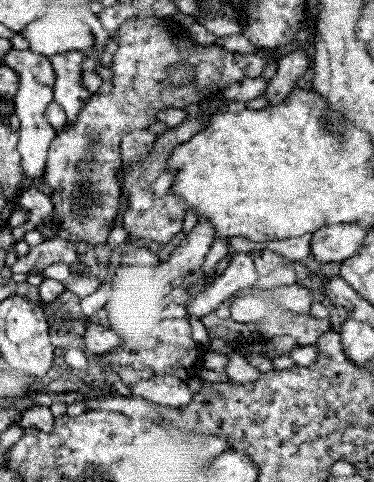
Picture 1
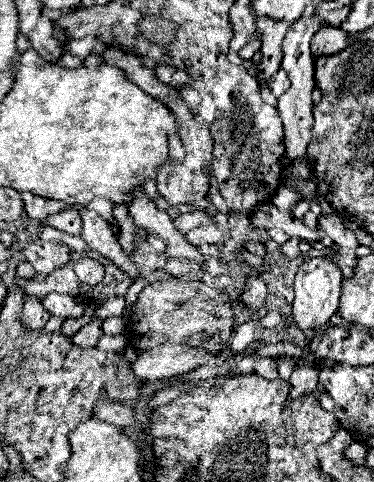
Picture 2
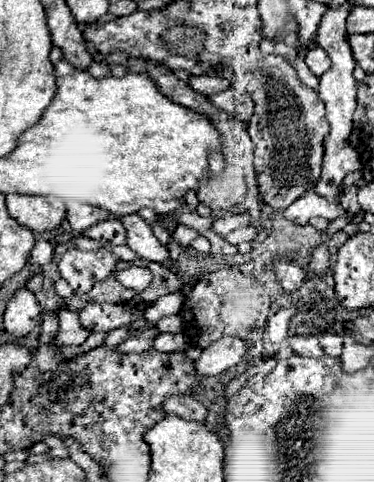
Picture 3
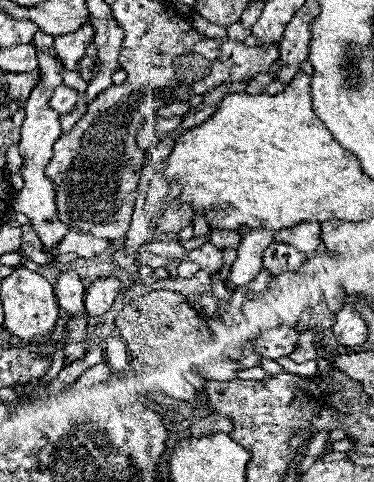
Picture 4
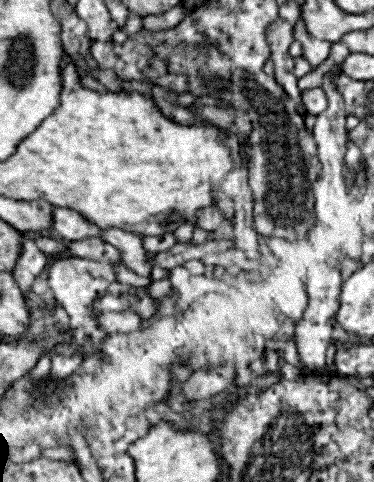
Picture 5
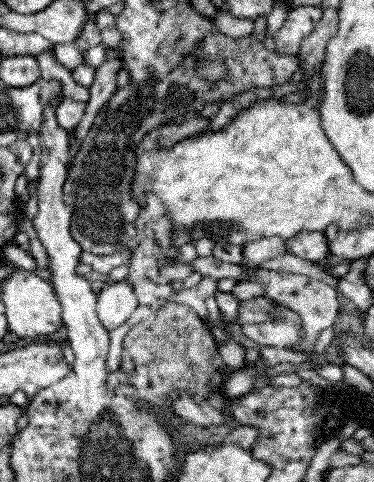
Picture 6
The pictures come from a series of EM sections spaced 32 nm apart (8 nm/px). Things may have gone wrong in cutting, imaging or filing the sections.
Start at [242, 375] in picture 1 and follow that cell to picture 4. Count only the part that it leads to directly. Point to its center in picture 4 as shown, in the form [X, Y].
[256, 374]

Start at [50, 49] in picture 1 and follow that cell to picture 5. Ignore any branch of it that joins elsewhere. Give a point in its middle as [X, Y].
[322, 18]

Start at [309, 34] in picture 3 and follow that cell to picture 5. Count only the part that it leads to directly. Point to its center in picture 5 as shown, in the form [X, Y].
[315, 51]

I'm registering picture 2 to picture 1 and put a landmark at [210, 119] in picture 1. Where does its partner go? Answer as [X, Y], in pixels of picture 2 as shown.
[125, 72]

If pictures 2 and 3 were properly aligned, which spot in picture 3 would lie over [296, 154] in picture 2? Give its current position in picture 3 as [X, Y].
[339, 129]

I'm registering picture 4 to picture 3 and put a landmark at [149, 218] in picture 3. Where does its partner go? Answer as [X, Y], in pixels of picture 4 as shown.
[241, 237]

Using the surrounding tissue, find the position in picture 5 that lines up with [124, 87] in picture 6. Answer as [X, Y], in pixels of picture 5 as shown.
[269, 74]

